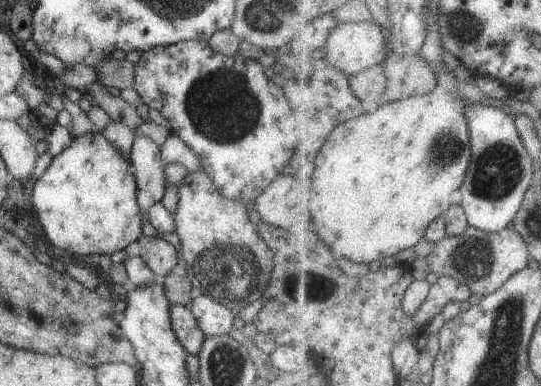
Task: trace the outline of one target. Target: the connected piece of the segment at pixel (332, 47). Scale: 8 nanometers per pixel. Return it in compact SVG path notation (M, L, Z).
M375 20L340 23L337 29L331 33L331 38L320 55L325 56L331 65L339 67L349 76L385 64L391 57L390 45L387 45L386 30L377 24Z

